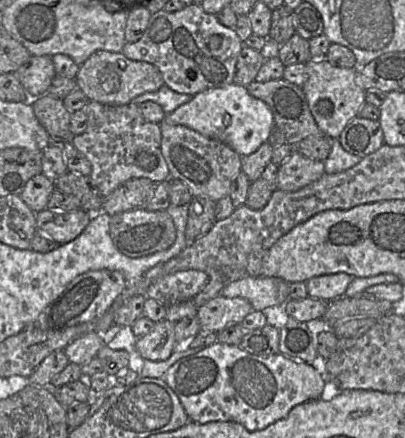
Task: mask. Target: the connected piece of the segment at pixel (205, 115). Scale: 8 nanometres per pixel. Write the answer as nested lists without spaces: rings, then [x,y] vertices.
[[[232,83],[195,94],[189,102],[167,114],[163,122],[186,126],[225,143],[240,156],[247,156],[268,141],[273,115],[265,102],[249,94],[246,86]]]

